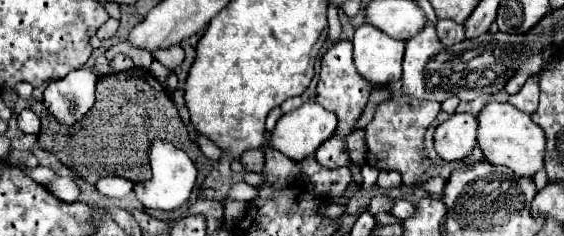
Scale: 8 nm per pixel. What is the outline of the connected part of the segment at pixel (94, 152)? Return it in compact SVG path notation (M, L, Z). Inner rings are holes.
M133 68L127 72L111 74L107 78L99 78L97 86L107 86L107 98L97 100L85 120L77 122L77 126L73 128L59 126L41 102L29 104L29 108L39 114L43 122L43 142L39 142L41 148L53 152L69 170L91 184L105 176L121 176L137 184L141 180L147 180L147 176L143 176L143 166L147 166L143 156L149 154L149 144L153 142L153 138L163 138L185 150L195 160L199 170L197 184L203 182L209 164L191 144L173 100L167 96L165 88L153 78L149 70Z

